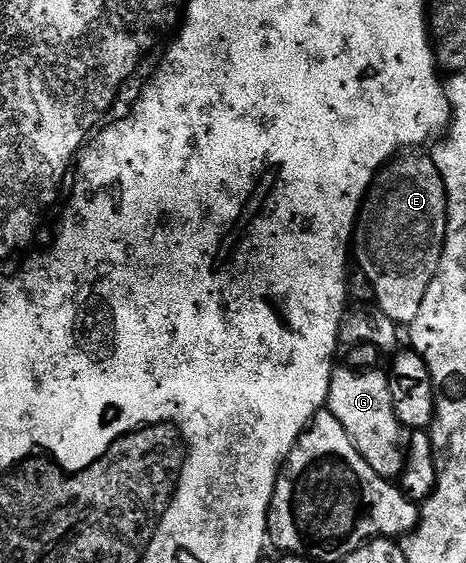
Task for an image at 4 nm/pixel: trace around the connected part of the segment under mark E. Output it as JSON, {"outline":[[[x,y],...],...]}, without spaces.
{"outline":[[[404,153],[402,156],[388,162],[380,170],[379,177],[375,180],[375,185],[368,190],[367,197],[363,199],[363,206],[359,209],[359,218],[355,222],[355,232],[353,235],[354,261],[355,258],[359,261],[359,266],[363,269],[363,274],[367,277],[367,282],[371,285],[372,292],[375,293],[374,301],[381,308],[381,312],[385,312],[385,316],[389,316],[389,320],[393,320],[397,324],[409,324],[415,319],[417,312],[421,312],[421,300],[425,300],[425,292],[429,292],[429,284],[437,272],[437,264],[441,264],[443,245],[447,235],[447,193],[445,192],[445,184],[441,180],[441,172],[435,166],[434,157],[427,156],[427,158],[422,158],[419,154],[422,153]]]}

